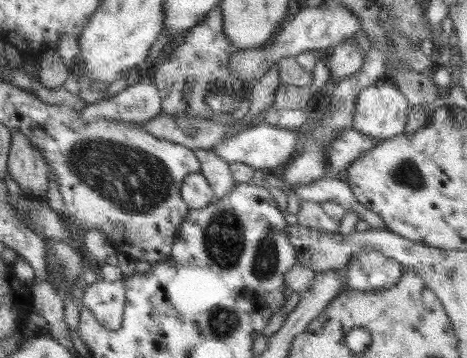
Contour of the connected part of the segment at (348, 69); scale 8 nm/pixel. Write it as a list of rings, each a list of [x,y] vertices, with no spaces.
[[[348,41],[341,42],[327,57],[330,76],[339,82],[345,77],[355,74],[364,63],[365,53],[359,47],[350,45]]]

